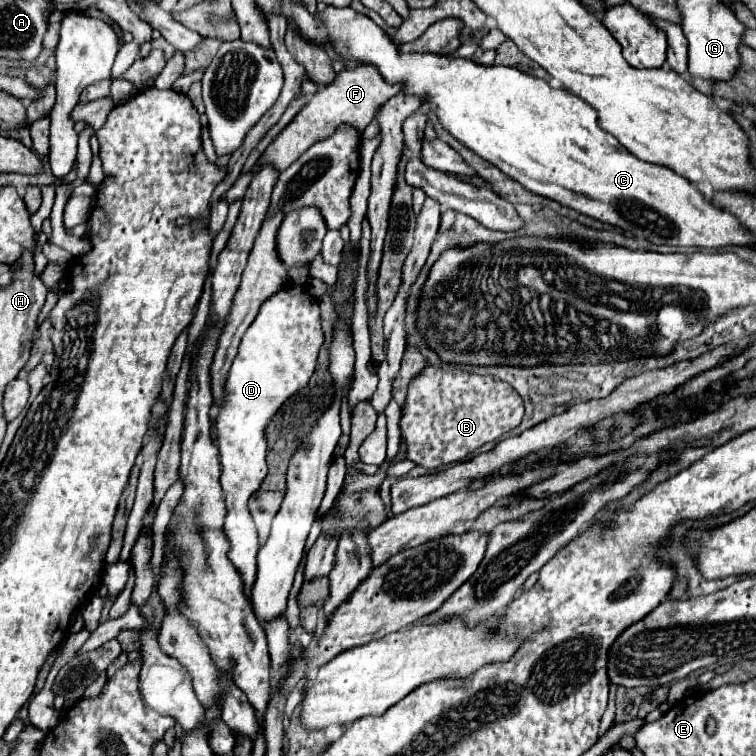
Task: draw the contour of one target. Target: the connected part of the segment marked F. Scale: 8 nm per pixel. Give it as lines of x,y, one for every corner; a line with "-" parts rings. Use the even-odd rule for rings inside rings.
359,65
353,71
343,69
335,81
327,87
319,87
319,91
309,99
309,103
295,115
295,119
279,133
279,137
265,149
261,163
273,163
277,171
285,171
309,145
319,139
329,137
337,125
351,123
355,129
363,131
375,117
375,111
385,103
389,97
399,93
399,85
389,85
381,79
379,71
369,65

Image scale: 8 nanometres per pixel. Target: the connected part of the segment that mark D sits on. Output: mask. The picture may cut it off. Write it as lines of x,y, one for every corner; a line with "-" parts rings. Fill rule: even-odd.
283,287
259,307
255,321
241,339
239,351
227,375
225,395
215,417
217,447
221,455
221,485
227,503
227,519
223,529
231,543
229,559
233,559
233,565
241,573
247,595
251,593
251,585
255,581
255,555
259,551
257,529
249,515
247,499
259,489
267,475
265,427
281,409
281,405
301,387
305,387
305,383
309,383
323,343
325,337
321,329
319,305
309,295
307,287

